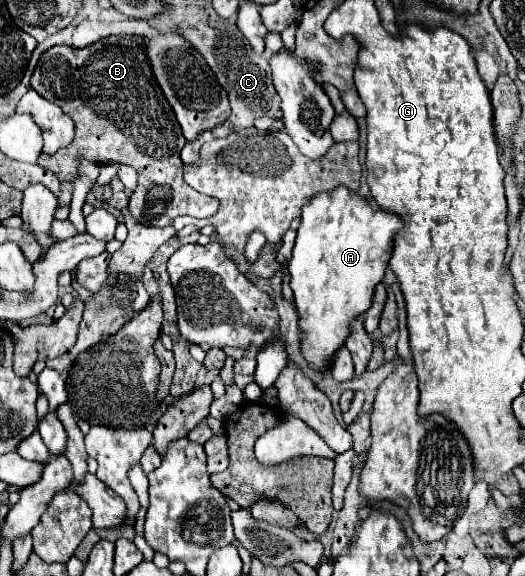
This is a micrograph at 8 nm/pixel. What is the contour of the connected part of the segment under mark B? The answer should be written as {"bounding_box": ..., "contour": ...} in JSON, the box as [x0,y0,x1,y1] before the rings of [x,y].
{"bounding_box":[32,36,220,226],"contour":[[[108,36],[80,50],[72,46],[52,46],[38,60],[38,66],[32,74],[32,88],[46,100],[56,102],[76,124],[76,134],[68,148],[62,148],[56,154],[42,152],[38,158],[38,164],[44,168],[52,168],[61,183],[72,182],[76,178],[79,158],[96,164],[118,162],[128,164],[138,172],[138,188],[130,196],[128,210],[140,224],[168,226],[176,216],[182,214],[194,218],[210,218],[218,212],[220,202],[216,198],[196,192],[182,180],[180,150],[186,142],[174,110],[170,108],[162,88],[154,78],[150,60],[146,56],[146,44],[140,36]]]}

